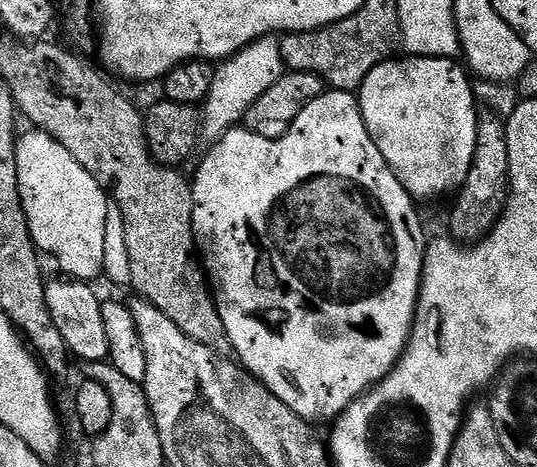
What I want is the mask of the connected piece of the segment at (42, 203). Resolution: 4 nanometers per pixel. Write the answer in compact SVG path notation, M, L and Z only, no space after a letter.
M30 129L23 139L21 136L17 140L17 145L18 192L35 247L43 256L51 255L58 262L63 276L75 281L94 281L104 270L114 284L127 288L131 281L131 265L128 249L122 244L122 214L118 206L112 205L104 188L92 178L88 169L84 169L84 165L80 165L80 161L47 131Z

